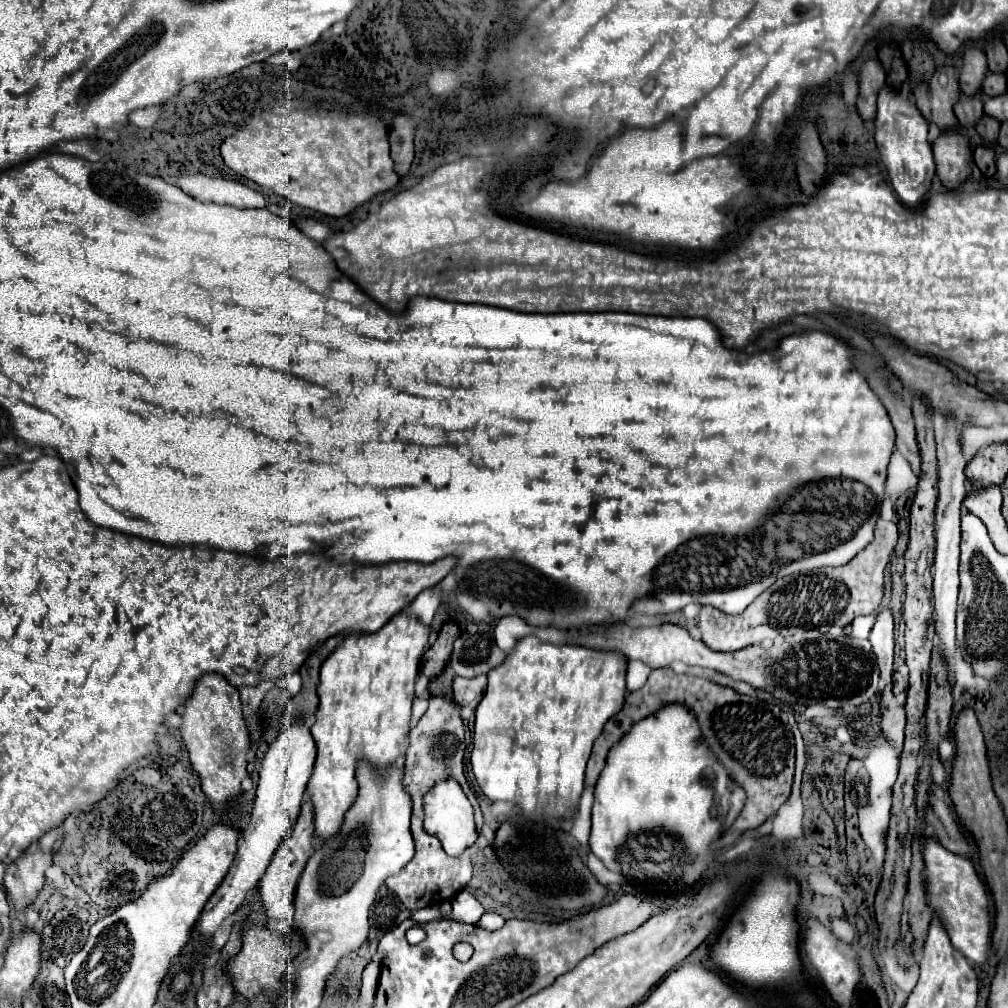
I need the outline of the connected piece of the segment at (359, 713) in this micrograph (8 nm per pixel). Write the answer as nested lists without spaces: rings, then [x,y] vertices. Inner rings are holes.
[[[400,612],[378,632],[348,634],[322,664],[318,684],[320,704],[310,728],[318,756],[308,782],[314,804],[316,846],[340,830],[344,812],[356,800],[356,760],[364,758],[372,766],[386,768],[400,756],[400,744],[408,734],[414,680],[428,638],[430,626],[416,616]]]

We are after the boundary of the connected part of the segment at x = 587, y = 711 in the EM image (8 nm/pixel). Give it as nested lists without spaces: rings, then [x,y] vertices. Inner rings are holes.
[[[526,636],[526,638],[518,640],[514,650],[508,652],[506,662],[488,672],[488,688],[486,688],[484,698],[480,700],[480,704],[476,708],[474,742],[472,742],[474,748],[472,748],[472,754],[470,754],[470,762],[472,762],[472,772],[474,772],[476,782],[482,788],[482,792],[490,800],[516,800],[520,804],[520,808],[524,810],[524,814],[528,818],[534,818],[534,820],[562,818],[562,816],[572,814],[572,810],[576,808],[576,802],[580,800],[582,790],[584,790],[584,770],[586,770],[586,762],[588,762],[590,752],[592,752],[592,744],[602,734],[604,724],[612,716],[616,716],[624,706],[624,698],[626,698],[626,664],[628,664],[628,660],[624,658],[624,654],[612,652],[612,650],[592,650],[592,648],[568,646],[568,644],[558,646],[558,644],[542,642],[536,636]]]

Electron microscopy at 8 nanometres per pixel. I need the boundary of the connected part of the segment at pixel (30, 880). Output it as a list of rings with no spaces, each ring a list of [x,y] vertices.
[[[30,848],[6,868],[4,886],[12,896],[14,908],[26,906],[36,898],[44,886],[44,870],[52,864],[52,856],[52,852]]]

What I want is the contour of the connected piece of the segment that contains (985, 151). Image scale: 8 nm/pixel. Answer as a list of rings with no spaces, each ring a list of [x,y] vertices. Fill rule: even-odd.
[[[976,146],[974,150],[974,162],[982,170],[984,176],[994,176],[996,174],[996,160],[994,160],[994,150],[990,146]]]

